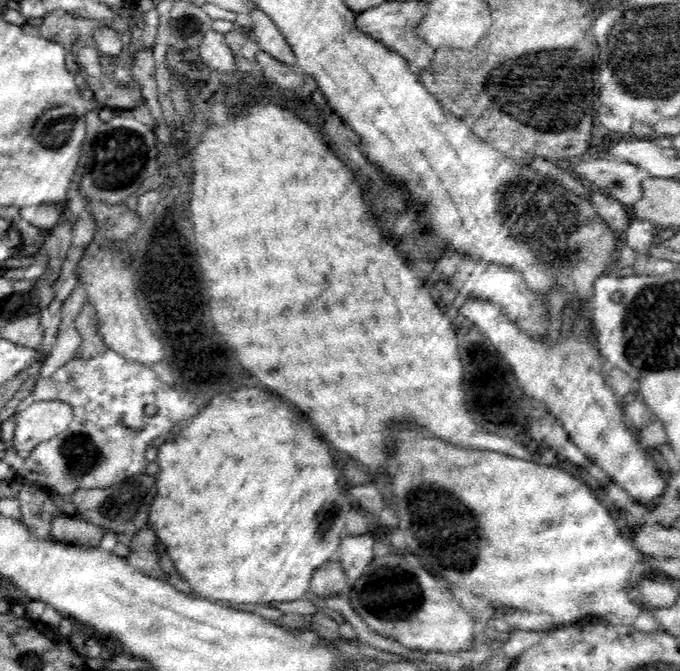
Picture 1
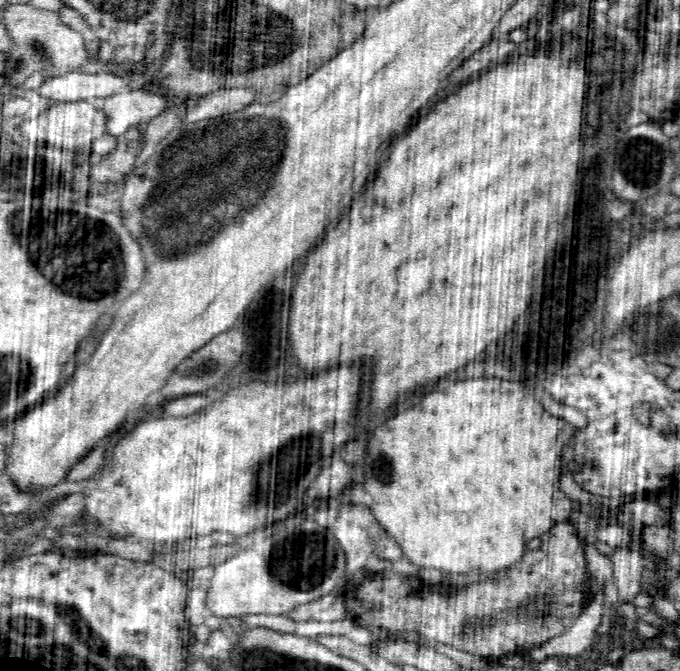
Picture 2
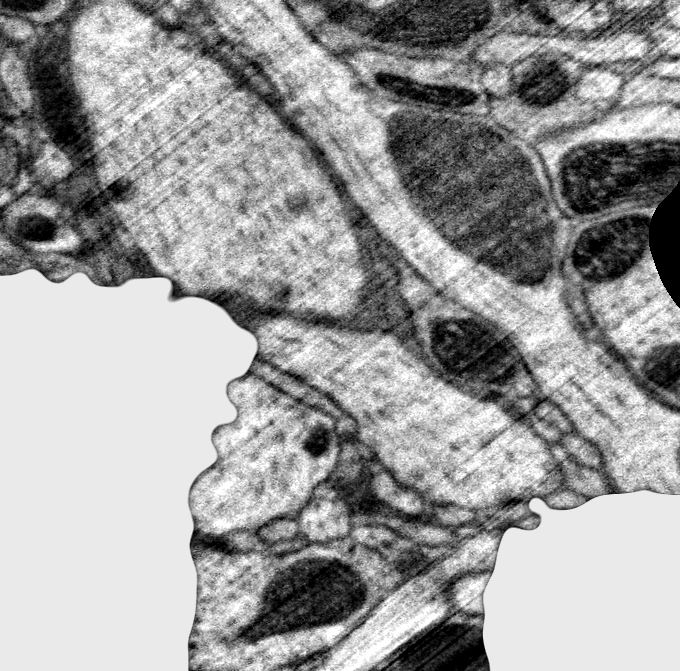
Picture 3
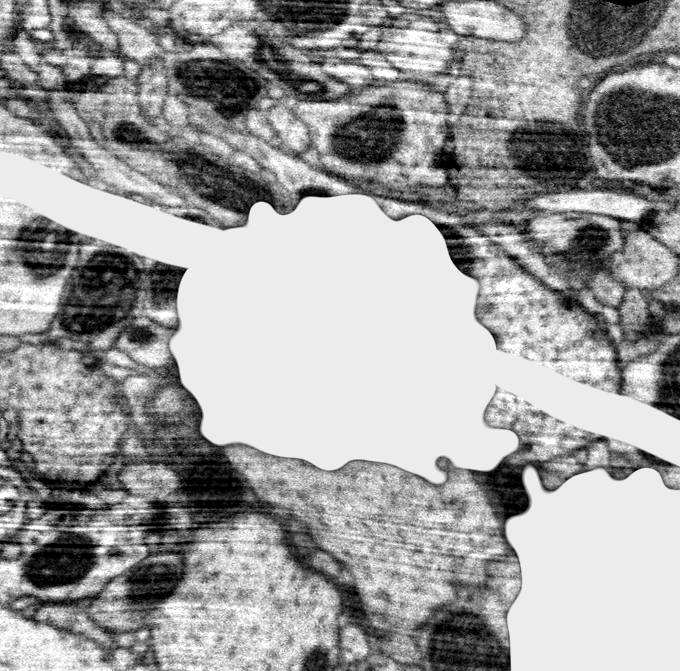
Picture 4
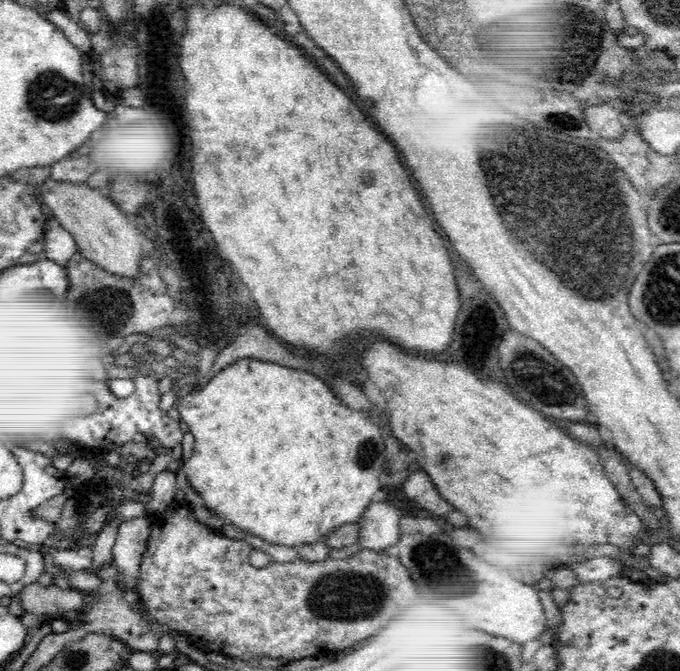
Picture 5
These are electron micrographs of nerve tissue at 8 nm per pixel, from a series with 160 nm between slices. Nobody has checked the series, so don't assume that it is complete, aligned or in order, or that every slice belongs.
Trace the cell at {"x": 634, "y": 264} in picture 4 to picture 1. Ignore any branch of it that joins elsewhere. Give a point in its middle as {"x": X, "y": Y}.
{"x": 669, "y": 205}

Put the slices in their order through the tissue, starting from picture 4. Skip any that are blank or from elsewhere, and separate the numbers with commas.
4, 1, 2, 5, 3

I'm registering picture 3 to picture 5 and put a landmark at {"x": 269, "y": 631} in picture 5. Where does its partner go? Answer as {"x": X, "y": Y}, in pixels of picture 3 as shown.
{"x": 239, "y": 643}

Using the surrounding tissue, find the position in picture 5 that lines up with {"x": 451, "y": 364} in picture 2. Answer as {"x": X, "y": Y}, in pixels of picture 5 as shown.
{"x": 305, "y": 360}

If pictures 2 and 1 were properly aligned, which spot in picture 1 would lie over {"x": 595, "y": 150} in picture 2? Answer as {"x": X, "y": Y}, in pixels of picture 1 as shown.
{"x": 167, "y": 148}

